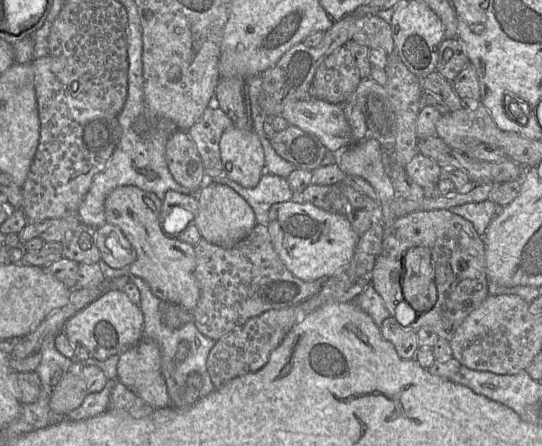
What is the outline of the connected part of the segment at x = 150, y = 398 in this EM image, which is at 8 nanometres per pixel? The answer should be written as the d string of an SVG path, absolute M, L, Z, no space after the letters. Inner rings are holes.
M141 340L119 355L117 379L153 408L170 405L166 382L161 372L161 352L153 340Z

